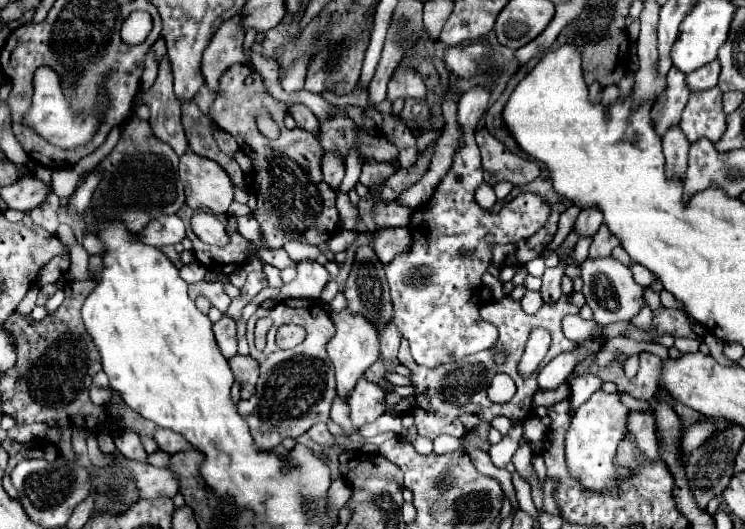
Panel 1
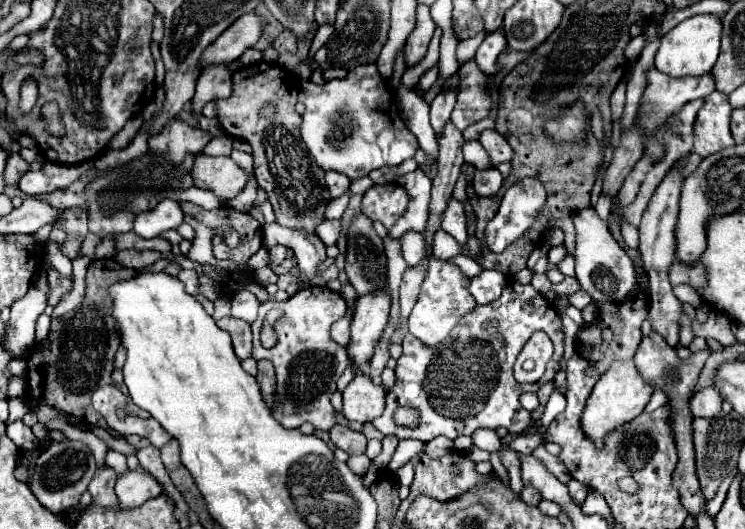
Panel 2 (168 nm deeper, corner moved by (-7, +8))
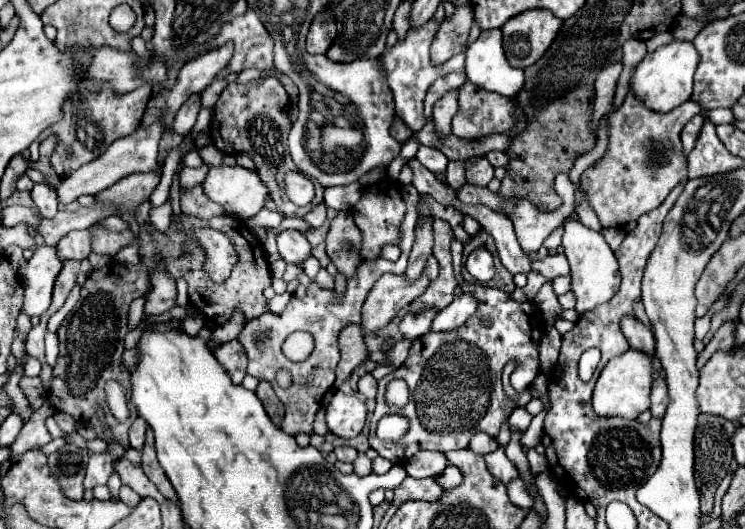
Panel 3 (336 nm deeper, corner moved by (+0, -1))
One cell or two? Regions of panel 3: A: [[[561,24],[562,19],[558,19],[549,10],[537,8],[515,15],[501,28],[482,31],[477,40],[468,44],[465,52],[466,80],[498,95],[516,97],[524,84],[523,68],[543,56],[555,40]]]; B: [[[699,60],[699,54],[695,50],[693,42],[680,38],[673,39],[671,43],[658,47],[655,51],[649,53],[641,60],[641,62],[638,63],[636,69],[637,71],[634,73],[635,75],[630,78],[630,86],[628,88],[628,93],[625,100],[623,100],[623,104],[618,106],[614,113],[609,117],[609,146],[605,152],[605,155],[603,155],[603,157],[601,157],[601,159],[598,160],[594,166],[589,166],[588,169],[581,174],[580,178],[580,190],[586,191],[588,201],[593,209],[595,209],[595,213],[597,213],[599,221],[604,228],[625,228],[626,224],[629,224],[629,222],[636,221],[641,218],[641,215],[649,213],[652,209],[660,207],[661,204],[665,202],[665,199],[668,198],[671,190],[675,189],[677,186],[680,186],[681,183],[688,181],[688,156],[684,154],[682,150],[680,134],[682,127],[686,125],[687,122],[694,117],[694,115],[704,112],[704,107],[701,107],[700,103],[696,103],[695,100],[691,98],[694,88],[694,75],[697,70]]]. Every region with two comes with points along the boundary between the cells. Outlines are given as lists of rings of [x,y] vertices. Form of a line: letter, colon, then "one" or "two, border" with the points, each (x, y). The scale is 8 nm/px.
A: two, border (500, 28), (501, 46), (506, 60), (512, 66), (522, 69)
B: two, border (629, 86), (653, 110), (667, 111), (690, 98)

